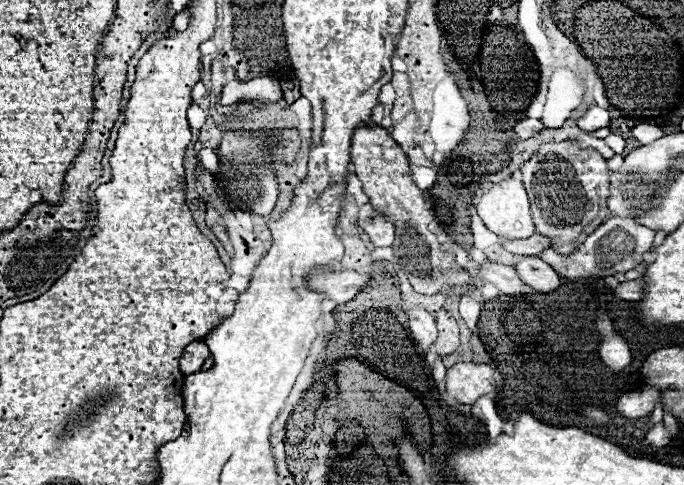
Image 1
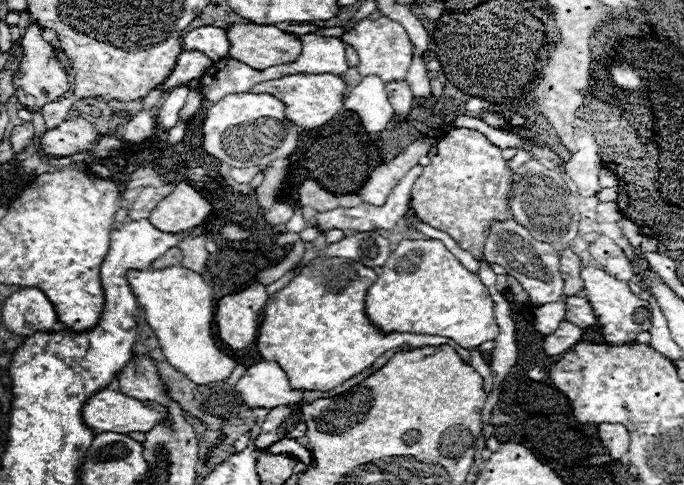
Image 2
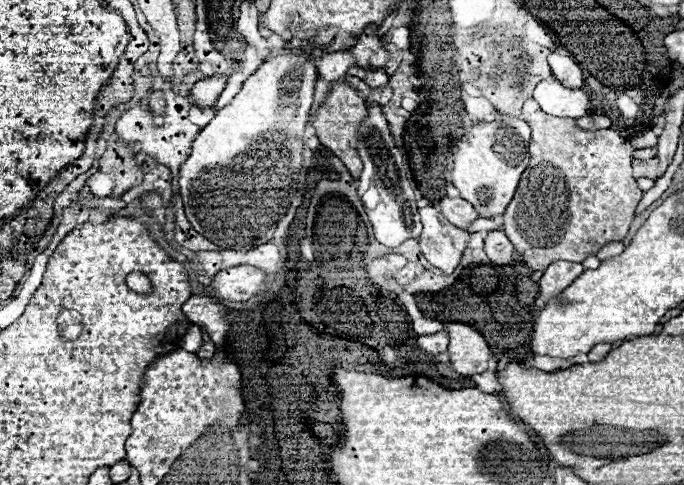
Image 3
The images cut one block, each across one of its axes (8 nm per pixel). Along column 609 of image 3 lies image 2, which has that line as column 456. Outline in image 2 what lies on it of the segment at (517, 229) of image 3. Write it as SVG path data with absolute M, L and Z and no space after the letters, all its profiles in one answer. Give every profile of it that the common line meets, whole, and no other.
M452 128L438 142L438 154L430 158L430 164L414 182L410 208L424 224L446 232L478 260L484 256L490 224L512 218L508 208L514 186L512 174L508 160L502 158L502 148L490 144L484 134L470 128Z

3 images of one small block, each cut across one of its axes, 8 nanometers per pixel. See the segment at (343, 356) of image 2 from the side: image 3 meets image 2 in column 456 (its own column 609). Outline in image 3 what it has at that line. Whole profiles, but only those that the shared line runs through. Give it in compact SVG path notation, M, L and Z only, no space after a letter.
M602 343L596 345L588 354L588 359L590 362L595 363L603 358L612 350L612 344Z

